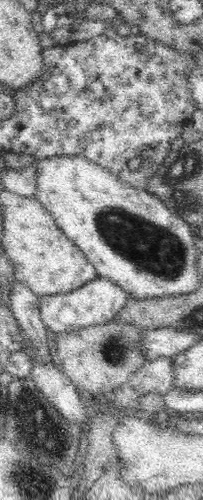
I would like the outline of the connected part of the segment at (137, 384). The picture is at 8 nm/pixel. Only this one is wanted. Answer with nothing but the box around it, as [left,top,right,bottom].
[131,357,174,394]

